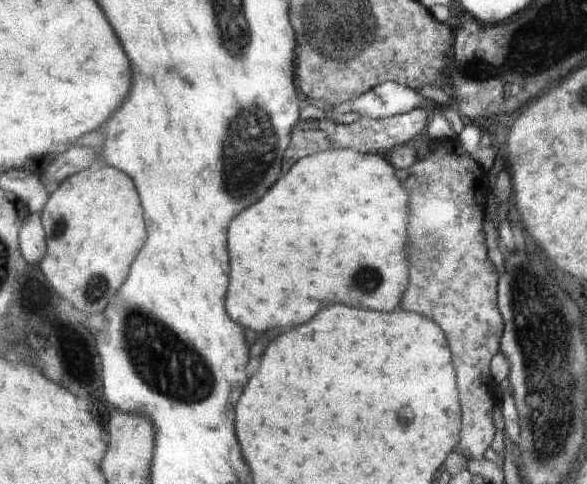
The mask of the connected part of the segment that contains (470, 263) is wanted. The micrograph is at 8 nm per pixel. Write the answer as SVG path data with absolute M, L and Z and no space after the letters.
M458 138L450 139L447 141L433 141L432 152L428 158L424 160L419 159L408 169L408 177L404 183L409 183L409 191L413 191L413 219L409 223L409 235L413 235L413 279L409 281L409 291L405 293L405 297L402 300L401 309L405 309L408 312L419 313L419 315L425 315L429 317L435 323L438 323L445 335L448 337L448 344L452 349L454 363L456 365L458 383L460 387L460 402L462 407L462 419L463 427L461 430L461 443L457 453L463 455L467 461L483 461L485 459L485 453L487 449L493 445L493 439L495 439L495 423L493 423L493 409L495 405L498 405L495 401L495 383L493 383L492 376L492 361L493 358L500 352L501 338L506 328L504 316L500 312L498 285L500 274L497 272L493 261L489 259L489 251L487 251L487 237L485 237L485 227L483 227L483 221L485 221L487 196L491 194L490 181L487 178L488 170L481 167L481 164L464 148L461 140Z

